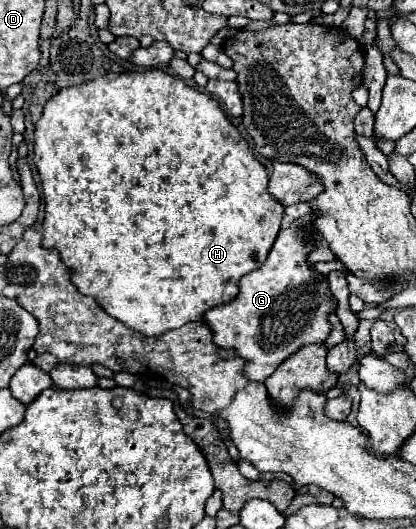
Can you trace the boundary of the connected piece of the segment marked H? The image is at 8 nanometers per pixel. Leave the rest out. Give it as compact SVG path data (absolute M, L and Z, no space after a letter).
M163 69L149 71L125 71L125 73L107 73L99 75L81 85L65 87L57 91L43 107L39 121L35 123L33 139L33 163L37 167L43 197L45 197L45 219L43 219L43 247L55 249L61 255L61 261L73 271L71 281L83 293L93 297L109 315L119 319L131 329L137 329L143 335L159 335L171 329L177 329L189 321L203 319L203 313L209 307L227 303L237 295L239 279L261 267L269 255L269 249L279 233L283 219L283 205L267 193L269 175L265 167L253 157L247 141L225 117L219 103L189 87L183 79L169 75Z

